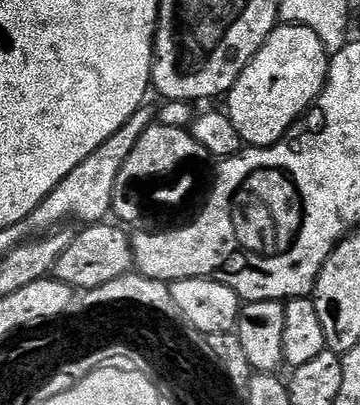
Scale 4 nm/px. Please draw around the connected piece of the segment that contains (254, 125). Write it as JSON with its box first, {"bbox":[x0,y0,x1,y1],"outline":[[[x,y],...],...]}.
{"bbox":[225,23,330,149],"outline":[[[285,23],[275,27],[225,98],[225,112],[240,131],[240,139],[255,149],[267,149],[283,140],[322,93],[329,70],[330,57],[316,31]]]}

